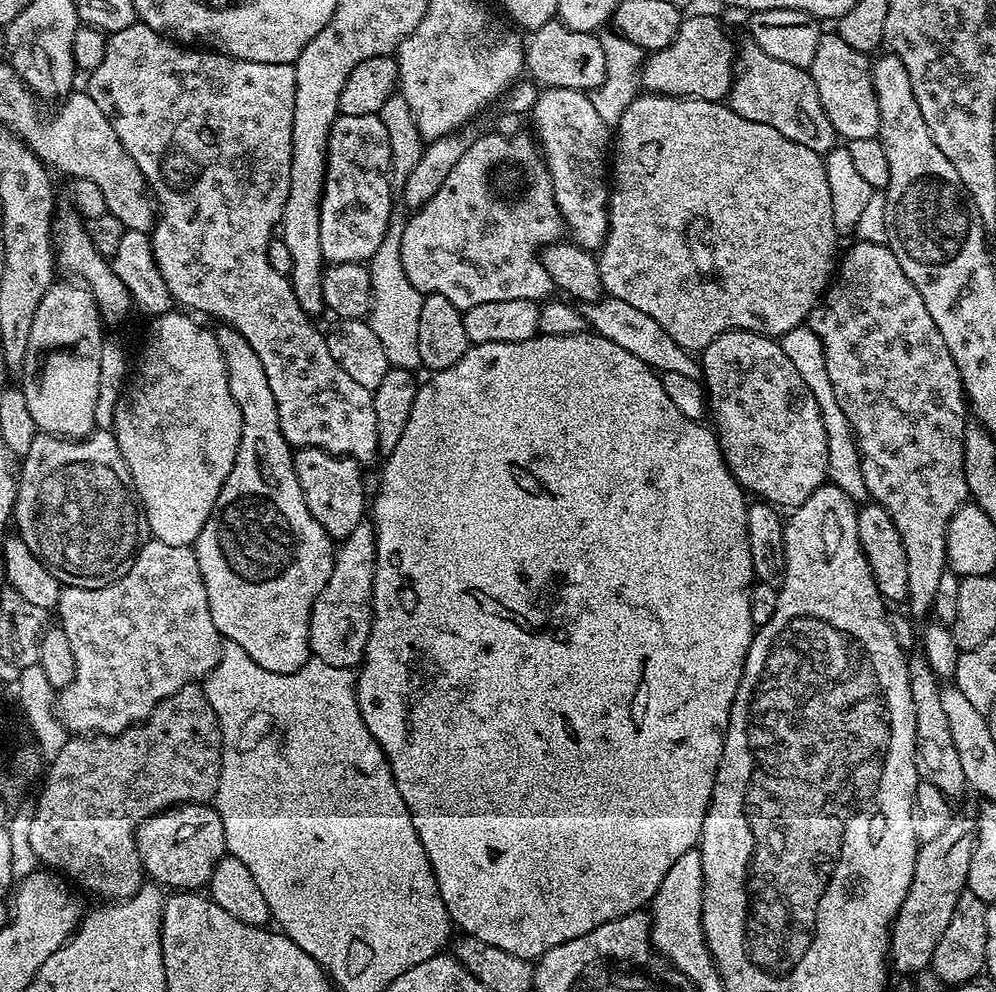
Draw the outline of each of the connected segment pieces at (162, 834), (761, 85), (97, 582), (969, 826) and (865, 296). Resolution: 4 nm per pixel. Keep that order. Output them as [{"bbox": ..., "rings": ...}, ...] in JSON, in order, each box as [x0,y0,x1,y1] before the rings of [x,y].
[{"bbox":[136,803,226,889],"rings":[[[211,803],[178,804],[174,808],[165,808],[158,815],[142,820],[136,827],[136,849],[145,873],[165,889],[203,889],[212,879],[212,871],[216,869],[217,862],[226,854],[226,834],[222,830],[222,818]]]},{"bbox":[726,42,837,154],"rings":[[[745,42],[739,45],[732,89],[728,91],[726,103],[742,118],[762,122],[762,126],[778,130],[778,134],[790,138],[790,142],[798,142],[815,152],[827,154],[837,147],[836,131],[830,126],[830,118],[826,118],[826,110],[822,110],[822,102],[818,102],[818,90],[811,71],[770,58],[770,54],[757,44]]]},{"bbox":[15,430,150,588],"rings":[[[94,430],[82,440],[37,434],[18,468],[15,531],[33,554],[52,571],[61,585],[70,588],[101,588],[118,582],[134,566],[142,546],[150,539],[148,519],[130,470],[120,453],[115,431]]]},{"bbox":[888,818,976,972],"rings":[[[953,818],[950,826],[946,826],[946,830],[942,830],[942,834],[938,834],[938,838],[919,845],[914,862],[914,878],[910,882],[906,898],[902,902],[890,929],[888,951],[891,967],[895,971],[897,968],[900,972],[920,972],[923,968],[925,971],[931,965],[932,955],[938,946],[938,938],[942,938],[946,926],[950,926],[950,918],[954,918],[954,906],[958,906],[958,898],[966,891],[968,867],[975,848],[976,821],[972,818],[969,820]]]},{"bbox":[810,242,970,618],"rings":[[[856,242],[848,253],[841,255],[834,279],[829,283],[822,302],[817,304],[810,317],[810,326],[820,340],[826,362],[826,374],[830,374],[830,386],[834,386],[834,398],[838,398],[838,406],[842,406],[842,414],[846,414],[846,422],[852,427],[852,437],[856,440],[856,448],[860,451],[860,469],[862,482],[866,486],[869,497],[882,505],[894,518],[894,526],[898,526],[898,534],[902,538],[902,547],[906,549],[906,575],[908,598],[906,601],[907,615],[912,618],[929,615],[934,606],[934,593],[938,591],[938,581],[948,568],[948,551],[946,550],[946,534],[950,518],[963,506],[969,503],[970,497],[964,473],[964,431],[970,423],[970,412],[966,407],[964,384],[958,374],[958,366],[946,350],[946,341],[938,334],[938,326],[934,326],[934,318],[930,318],[930,310],[926,310],[926,302],[922,302],[922,294],[914,290],[914,282],[906,278],[902,266],[898,266],[898,258],[888,249],[887,243],[865,244]]]}]

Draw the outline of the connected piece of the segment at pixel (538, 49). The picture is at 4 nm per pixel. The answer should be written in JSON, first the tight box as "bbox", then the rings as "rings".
{"bbox":[524,18,606,94],"rings":[[[556,18],[531,29],[524,49],[524,63],[527,75],[544,88],[565,88],[590,94],[602,86],[606,78],[606,54],[602,54],[599,35],[570,30]]]}

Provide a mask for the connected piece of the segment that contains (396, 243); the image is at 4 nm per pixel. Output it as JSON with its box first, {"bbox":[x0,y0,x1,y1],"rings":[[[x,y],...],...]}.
{"bbox":[367,223,424,370],"rings":[[[399,223],[389,224],[382,238],[382,246],[374,253],[367,265],[372,279],[372,306],[370,323],[374,334],[378,334],[378,342],[382,342],[382,350],[386,350],[386,358],[393,368],[416,370],[421,367],[418,358],[418,314],[422,314],[424,296],[406,278],[406,270],[402,266],[402,234],[403,227]]]}

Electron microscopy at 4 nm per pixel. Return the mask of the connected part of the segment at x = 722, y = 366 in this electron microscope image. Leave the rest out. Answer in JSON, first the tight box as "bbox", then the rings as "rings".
{"bbox":[702,332,828,510],"rings":[[[723,332],[720,336],[714,338],[702,350],[702,380],[706,385],[707,395],[710,397],[710,416],[716,419],[714,431],[718,437],[720,451],[724,454],[724,461],[728,463],[728,469],[744,489],[745,493],[752,494],[757,492],[761,501],[769,504],[775,504],[781,510],[791,510],[800,508],[814,490],[823,488],[828,480],[828,447],[826,446],[826,430],[822,422],[822,414],[818,402],[814,402],[814,394],[810,394],[810,386],[802,382],[802,374],[794,370],[794,362],[786,358],[782,346],[770,336],[759,336],[756,332]]]}

